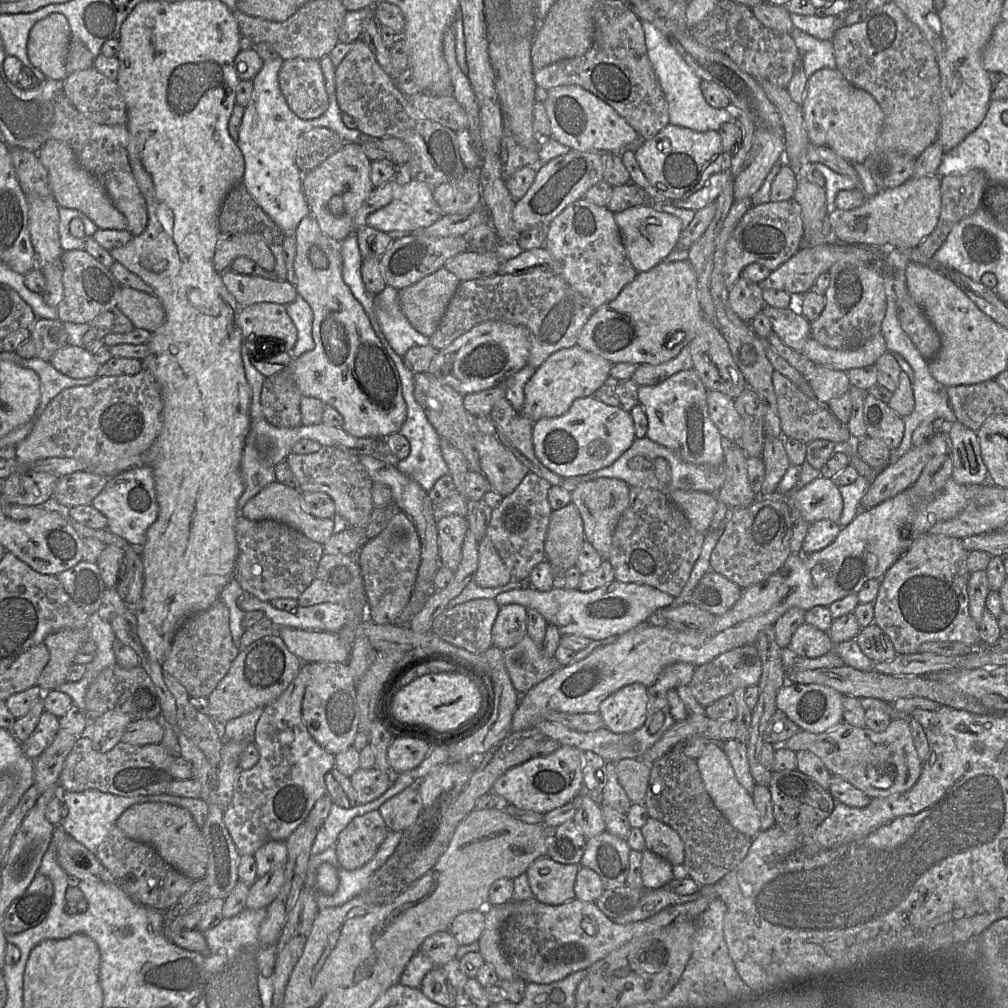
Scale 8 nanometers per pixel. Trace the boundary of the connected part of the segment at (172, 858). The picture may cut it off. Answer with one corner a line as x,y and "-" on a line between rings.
163,802
130,806
116,821
130,838
152,846
160,857
194,882
203,879
208,864
208,847
192,815
184,808

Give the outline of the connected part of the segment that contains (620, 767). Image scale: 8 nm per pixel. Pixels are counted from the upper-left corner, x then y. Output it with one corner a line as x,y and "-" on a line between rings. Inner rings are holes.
623,759
615,765
619,783
631,803
644,803
651,765
641,759

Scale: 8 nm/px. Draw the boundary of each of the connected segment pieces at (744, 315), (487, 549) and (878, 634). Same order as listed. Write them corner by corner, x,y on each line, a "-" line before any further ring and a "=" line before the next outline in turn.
739,278
729,290
729,303
739,318
750,323
756,315
766,306
763,299
763,289
759,283
=
485,536
478,542
478,567
474,581
481,587
489,588
506,585
512,580
510,570
491,540
=
875,623
861,628
855,641
861,652
874,663
892,660
897,655
889,637

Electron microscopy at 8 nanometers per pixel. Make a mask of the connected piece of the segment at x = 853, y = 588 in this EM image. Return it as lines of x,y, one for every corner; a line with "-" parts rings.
951,477
926,507
912,505
908,488
871,509
860,510
851,523
842,527
837,538
829,546
812,554
792,553
784,565
766,580
742,589
742,595
733,607
726,613
716,616
715,620
707,627
694,630
674,630
654,626
647,621
640,623
620,635
615,642
595,649
583,660
562,666
547,679
521,695
512,718
512,732
530,729
541,721
547,721
545,713
553,710
569,714
598,713
602,701
611,694
633,683
641,683
649,687
671,664
683,662
699,667
722,653
754,644
760,632
773,626
791,608
796,607
808,611
816,606
829,607
837,600
857,594
868,580
880,580
912,544
921,535
928,533
936,523
956,517
973,499
974,491
978,491
981,487
982,485
960,484

